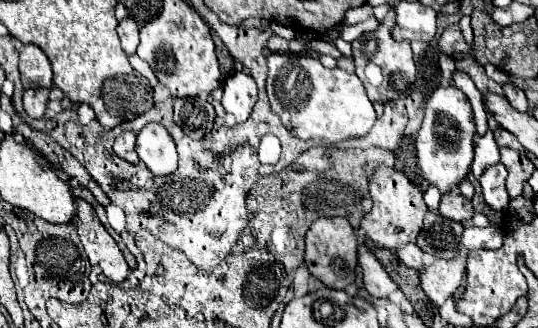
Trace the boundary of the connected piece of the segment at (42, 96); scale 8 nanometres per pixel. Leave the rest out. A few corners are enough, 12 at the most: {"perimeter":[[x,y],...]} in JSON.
{"perimeter":[[29,88],[23,108],[31,118],[45,114],[47,88]]}

